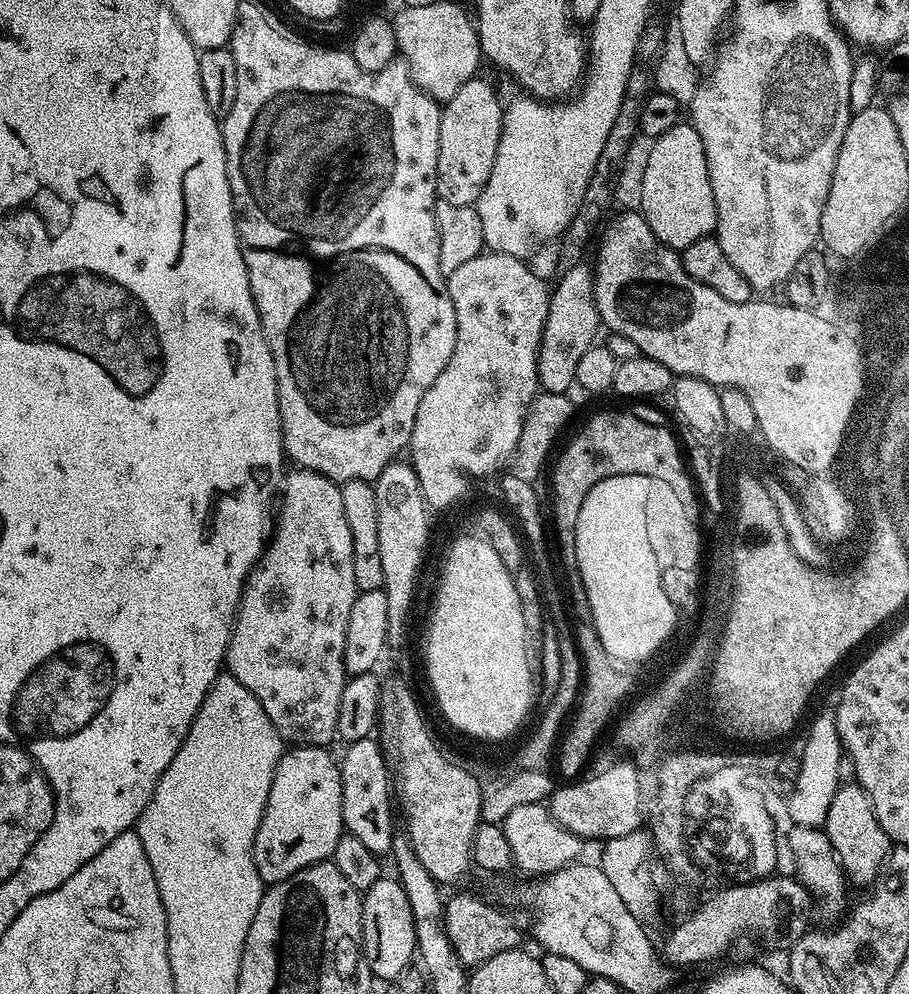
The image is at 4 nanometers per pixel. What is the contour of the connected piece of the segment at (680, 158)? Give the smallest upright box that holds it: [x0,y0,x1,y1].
[638,122,716,250]

